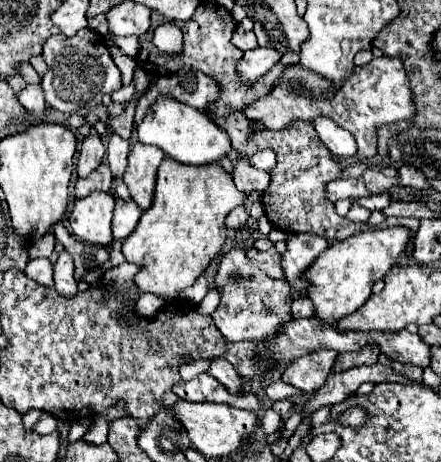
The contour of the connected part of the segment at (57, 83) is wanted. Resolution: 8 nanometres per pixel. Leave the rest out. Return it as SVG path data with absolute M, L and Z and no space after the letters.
M82 29L74 37L66 37L62 33L50 37L44 45L42 53L48 71L42 77L42 89L46 103L62 113L88 111L102 103L102 97L122 89L122 73L110 57L104 37L92 29Z

